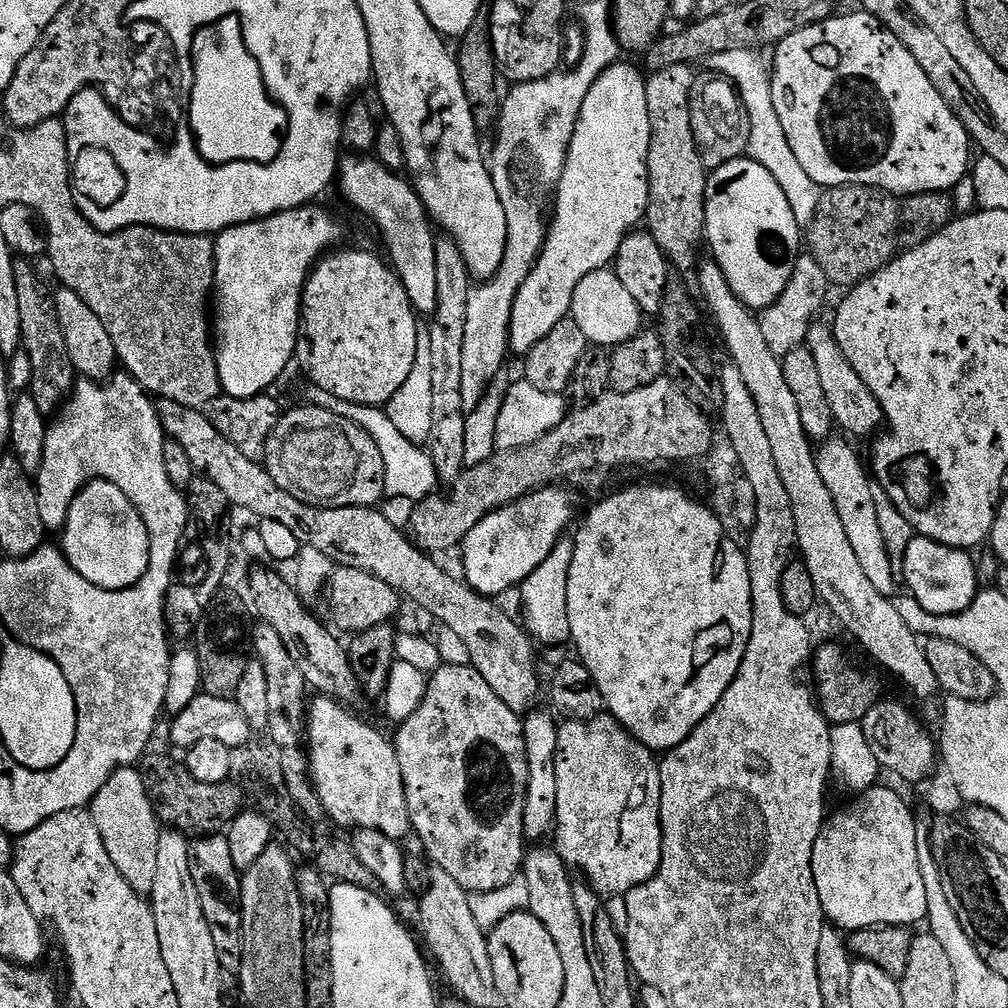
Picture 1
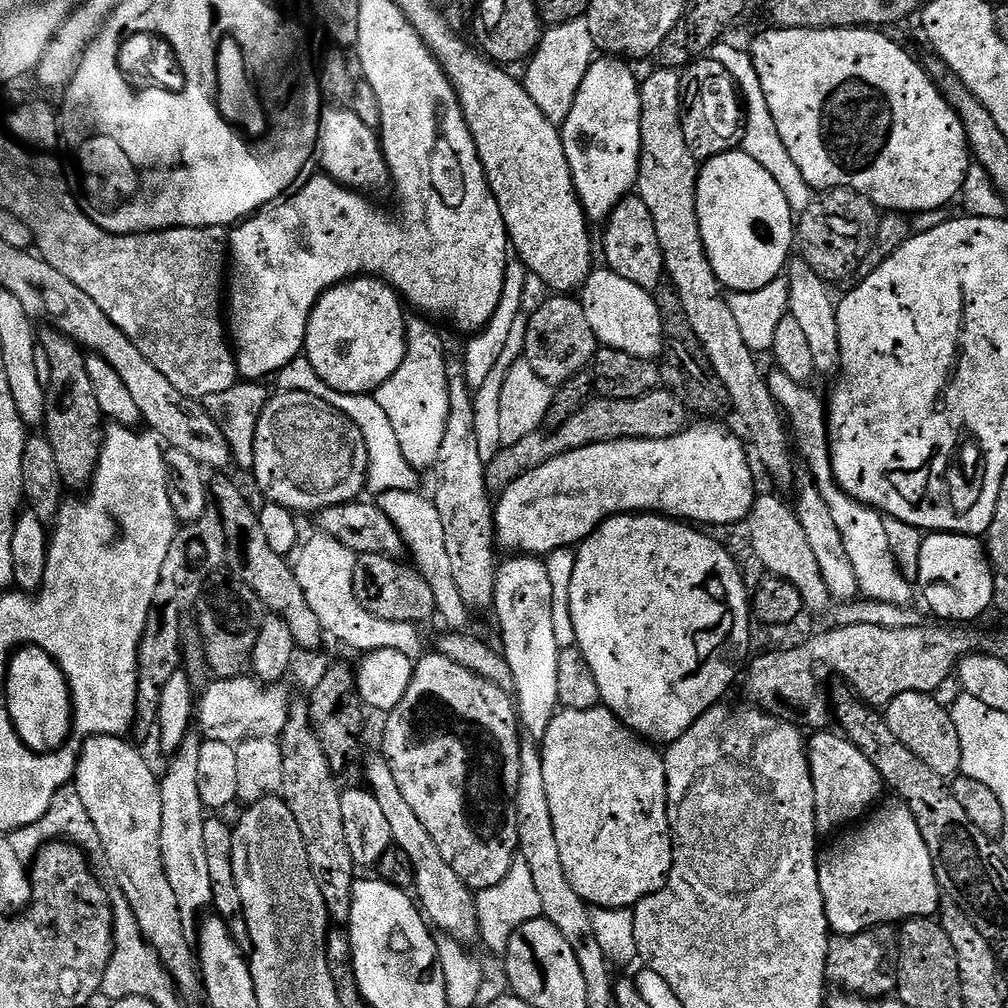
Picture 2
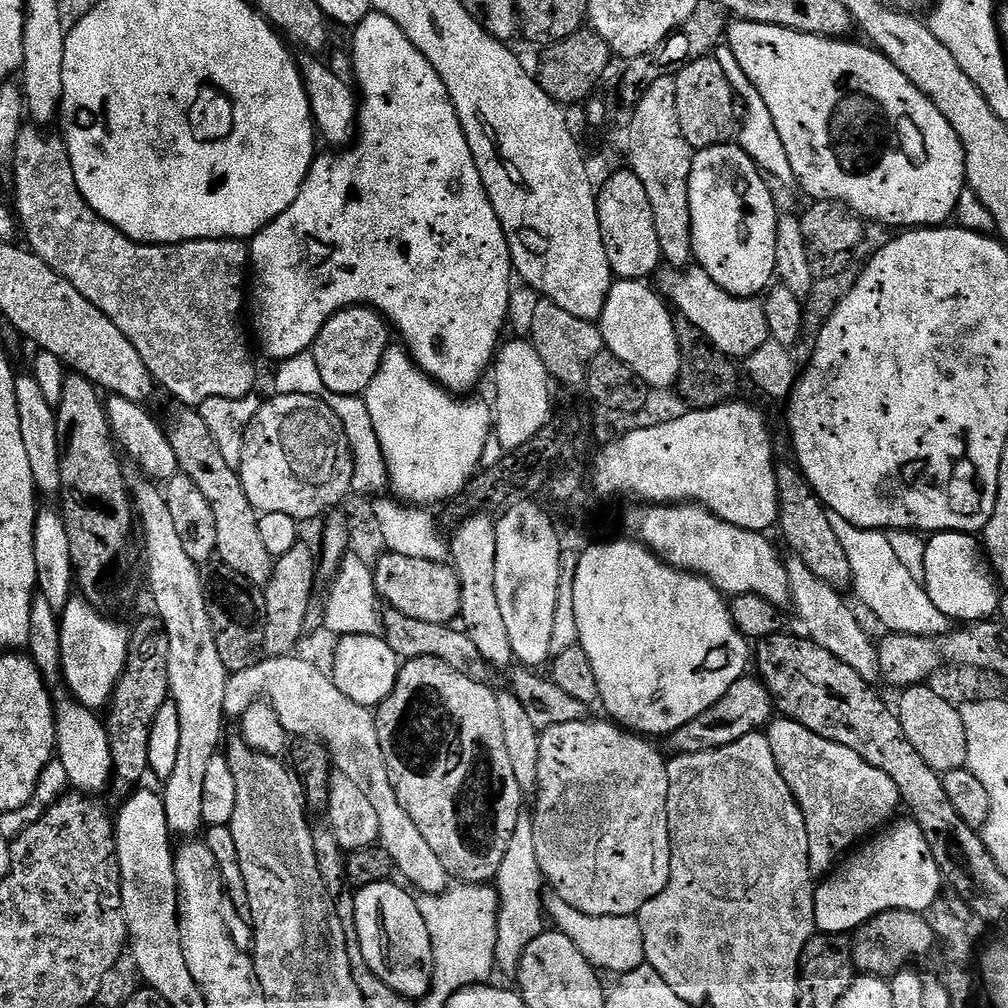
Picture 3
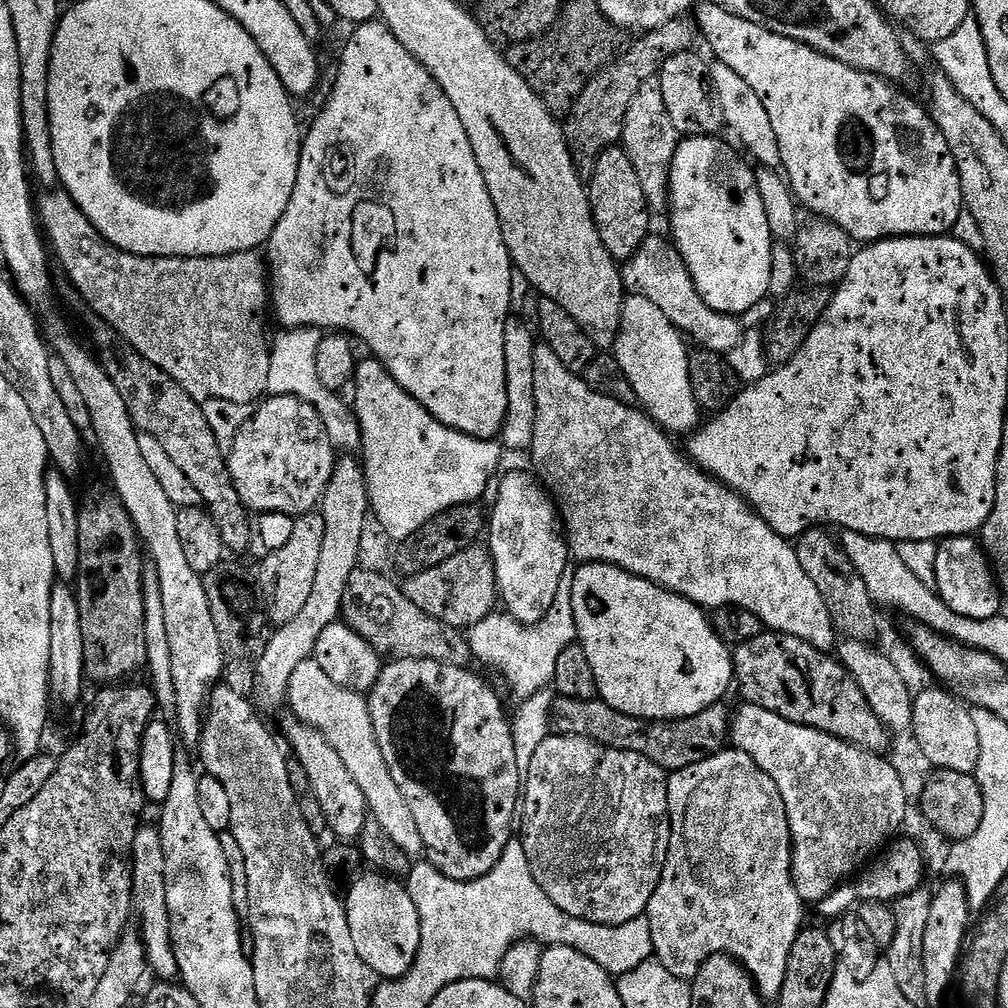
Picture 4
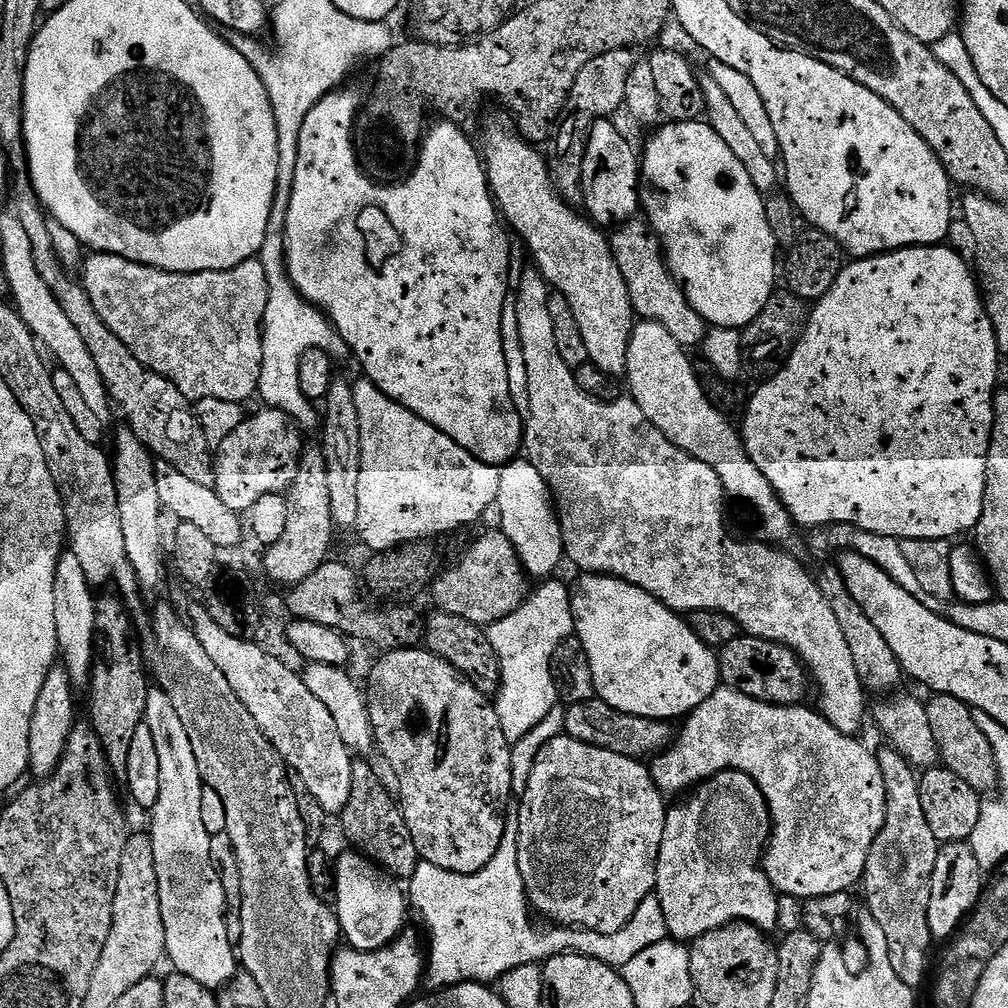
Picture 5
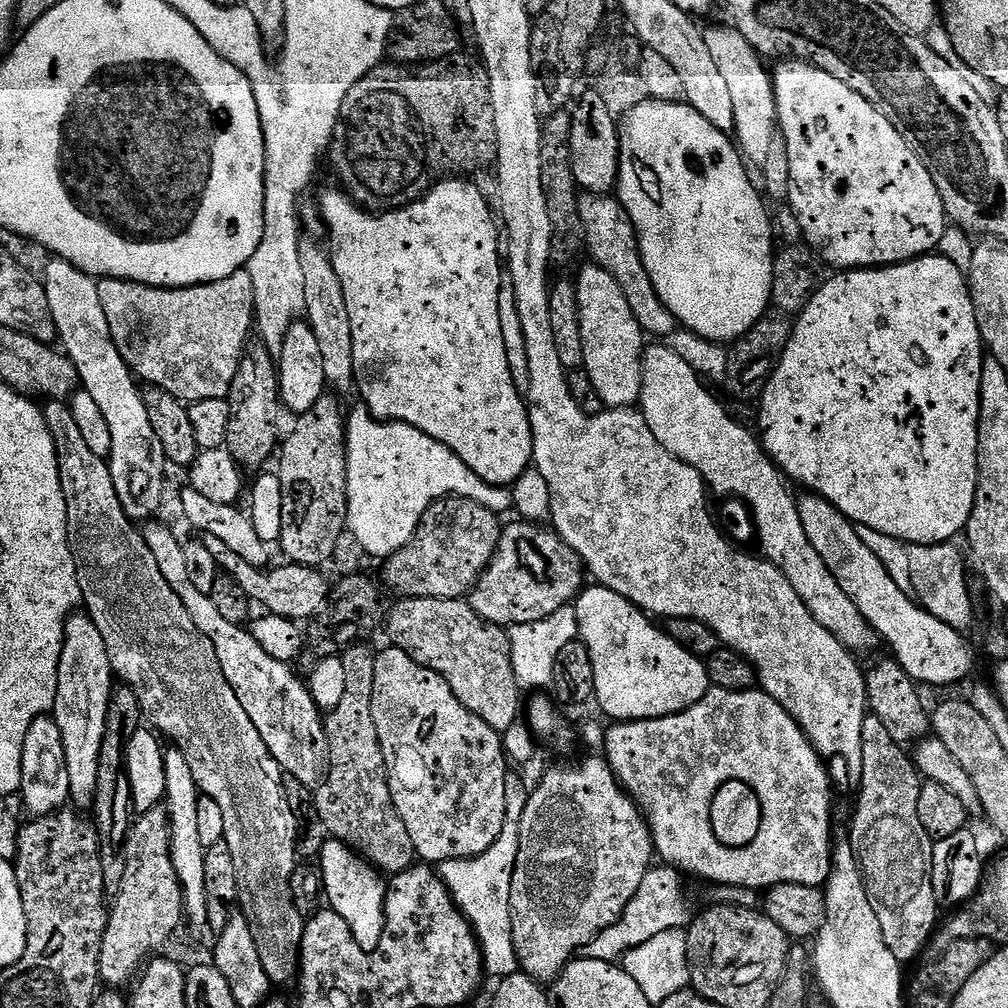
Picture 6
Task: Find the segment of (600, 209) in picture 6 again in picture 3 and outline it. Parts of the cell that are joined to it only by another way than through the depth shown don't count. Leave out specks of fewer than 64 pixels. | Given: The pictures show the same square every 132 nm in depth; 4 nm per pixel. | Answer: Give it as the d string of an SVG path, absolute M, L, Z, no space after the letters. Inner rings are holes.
M668 266L659 276L658 291L661 297L679 315L694 322L694 326L698 326L698 330L702 330L705 338L724 356L736 362L743 361L754 354L754 350L758 350L762 342L769 340L766 310L759 299L732 296L713 282L710 274L706 274L706 270L699 266L692 266L687 270Z

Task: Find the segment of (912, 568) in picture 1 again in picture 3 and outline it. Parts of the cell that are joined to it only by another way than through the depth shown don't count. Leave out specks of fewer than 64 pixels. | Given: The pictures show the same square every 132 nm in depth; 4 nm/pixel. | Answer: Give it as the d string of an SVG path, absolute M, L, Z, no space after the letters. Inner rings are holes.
M940 532L931 535L926 546L926 574L922 582L934 606L951 621L962 624L991 619L999 611L1001 593L979 539L971 533Z

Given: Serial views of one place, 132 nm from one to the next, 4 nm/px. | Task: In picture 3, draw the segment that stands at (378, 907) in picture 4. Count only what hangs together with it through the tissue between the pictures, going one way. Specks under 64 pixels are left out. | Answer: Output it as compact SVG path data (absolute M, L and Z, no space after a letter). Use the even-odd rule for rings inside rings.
M385 882L359 889L355 893L354 936L360 939L360 952L368 963L367 971L382 978L398 994L416 1002L428 995L432 985L434 950L430 930L426 930L422 910L418 910L416 905L417 897L407 887L404 888L399 888L396 882Z

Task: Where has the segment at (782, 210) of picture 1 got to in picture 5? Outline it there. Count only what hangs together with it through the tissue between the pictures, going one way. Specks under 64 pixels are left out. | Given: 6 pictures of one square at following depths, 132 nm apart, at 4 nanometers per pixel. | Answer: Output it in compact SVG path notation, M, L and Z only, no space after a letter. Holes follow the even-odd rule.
M677 120L665 123L653 132L656 133L649 138L644 152L642 148L640 206L643 215L660 240L660 246L664 250L664 259L668 262L668 269L671 270L680 287L684 289L684 294L690 302L690 306L694 306L694 310L698 310L698 314L704 320L705 325L714 328L743 330L748 327L750 322L754 322L754 318L758 318L758 314L762 314L762 306L766 306L766 302L770 302L773 292L777 291L778 288L778 256L776 260L778 245L770 230L770 222L766 222L765 197L754 186L754 182L750 182L750 174L746 174L746 166L742 166L742 162L738 162L738 158L734 158L730 146L726 146L726 142L722 142L722 138L718 138L718 134L714 134L714 130L706 122Z

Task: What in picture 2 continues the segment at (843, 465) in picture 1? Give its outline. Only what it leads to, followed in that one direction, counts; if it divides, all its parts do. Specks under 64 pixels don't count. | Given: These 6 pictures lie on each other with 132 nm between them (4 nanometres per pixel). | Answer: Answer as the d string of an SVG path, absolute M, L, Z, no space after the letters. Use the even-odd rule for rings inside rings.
M772 370L772 373L769 371L766 379L770 394L776 399L777 407L786 417L799 459L800 456L804 459L804 464L812 475L809 476L811 483L816 485L822 498L826 498L826 506L830 506L834 526L838 526L838 534L842 534L842 543L846 545L846 554L850 557L850 566L854 566L860 592L870 600L886 604L911 605L913 582L919 578L919 558L925 533L906 522L896 520L893 516L883 516L876 509L846 494L834 478L834 466L828 445L825 401L820 401L819 394L811 392L811 387L799 384L779 370Z

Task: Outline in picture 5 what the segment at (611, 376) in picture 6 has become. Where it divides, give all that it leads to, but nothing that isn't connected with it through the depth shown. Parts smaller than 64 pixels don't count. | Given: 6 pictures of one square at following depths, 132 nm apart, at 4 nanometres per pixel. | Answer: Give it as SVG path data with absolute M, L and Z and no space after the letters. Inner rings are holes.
M496 116L485 126L482 159L484 170L488 174L492 198L496 201L497 209L502 213L507 227L524 239L529 252L527 255L530 260L532 255L531 263L536 271L544 275L549 289L561 292L566 302L570 302L570 310L574 310L578 330L582 330L582 338L586 341L586 354L590 363L598 366L598 370L602 370L608 376L623 377L628 371L628 351L634 327L634 313L632 299L626 290L622 270L618 270L618 262L612 253L609 237L593 224L587 215L568 205L556 192L545 153L537 145L528 143L519 131L516 133L515 126L508 124L506 117Z

